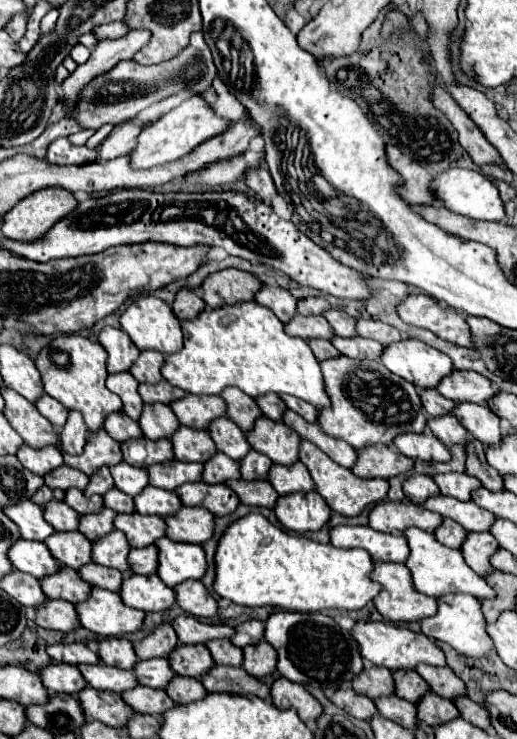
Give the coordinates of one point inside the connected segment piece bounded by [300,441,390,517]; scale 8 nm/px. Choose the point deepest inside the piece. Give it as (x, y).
(346, 494)

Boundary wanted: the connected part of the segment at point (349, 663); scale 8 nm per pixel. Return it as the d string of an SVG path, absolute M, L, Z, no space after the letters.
M272 613L266 621L264 639L278 653L278 673L282 677L322 689L328 695L338 689L350 689L352 679L364 669L358 641L332 617L322 613Z

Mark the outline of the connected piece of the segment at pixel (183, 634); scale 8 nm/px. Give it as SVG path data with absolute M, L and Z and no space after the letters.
M178 615L172 621L174 631L178 633L180 643L194 645L194 643L208 643L212 639L230 639L234 635L234 627L218 623L204 623L192 615Z

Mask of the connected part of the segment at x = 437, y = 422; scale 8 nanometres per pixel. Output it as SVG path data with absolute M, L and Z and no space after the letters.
M454 415L430 419L428 425L430 425L434 437L438 437L446 447L452 447L452 445L466 447L466 443L468 443L468 431L460 425L460 421L454 419Z

